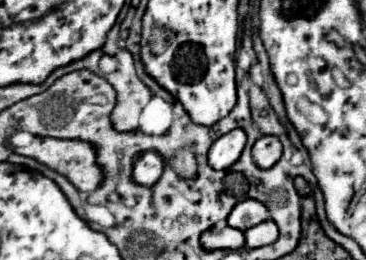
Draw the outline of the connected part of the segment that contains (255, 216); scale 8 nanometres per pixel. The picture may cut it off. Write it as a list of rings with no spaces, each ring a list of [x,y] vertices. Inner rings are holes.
[[[242,200],[234,206],[234,210],[228,216],[228,226],[234,226],[238,230],[248,230],[268,218],[268,208],[258,200]]]

